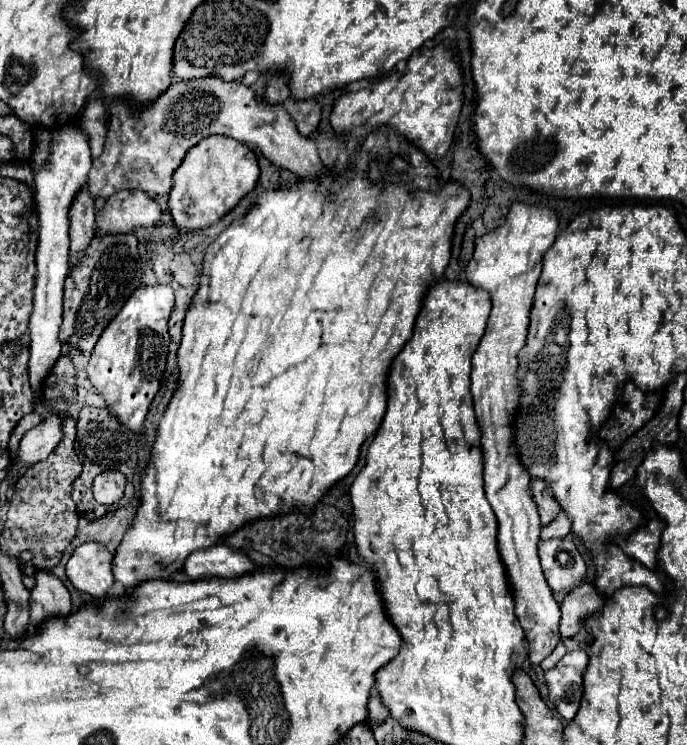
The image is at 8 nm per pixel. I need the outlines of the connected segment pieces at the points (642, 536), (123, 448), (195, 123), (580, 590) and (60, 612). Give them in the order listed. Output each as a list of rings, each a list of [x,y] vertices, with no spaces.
[[[657,518],[647,520],[647,524],[643,528],[639,528],[639,532],[631,532],[631,536],[627,536],[627,540],[623,540],[623,552],[627,552],[627,556],[635,556],[635,560],[639,560],[645,568],[655,570],[661,530],[663,530],[661,520],[657,520]]]
[[[85,406],[77,420],[77,446],[75,446],[79,458],[83,460],[83,472],[73,484],[73,500],[79,508],[79,512],[89,514],[97,508],[97,502],[91,496],[89,484],[93,484],[93,478],[107,470],[123,472],[127,480],[131,480],[135,468],[137,468],[137,440],[135,434],[121,424],[107,408],[89,408]]]
[[[207,76],[203,80],[173,78],[173,84],[169,86],[169,90],[163,92],[163,96],[155,98],[155,102],[151,104],[131,108],[129,100],[123,96],[109,102],[109,126],[105,136],[105,148],[101,156],[93,160],[91,174],[87,176],[89,192],[93,194],[93,198],[97,196],[109,198],[123,188],[139,188],[151,194],[169,194],[173,184],[173,172],[179,168],[187,150],[193,148],[199,140],[207,138],[209,134],[229,136],[251,148],[257,148],[277,168],[289,170],[297,174],[299,178],[315,178],[317,174],[325,172],[323,170],[325,166],[321,166],[321,160],[317,156],[315,140],[299,134],[299,130],[295,128],[295,122],[291,120],[291,116],[287,116],[285,108],[279,108],[279,104],[267,104],[263,98],[259,98],[253,92],[253,88],[237,80],[227,82],[227,80],[219,80],[217,76]]]
[[[581,584],[575,590],[571,590],[563,602],[561,602],[561,622],[559,622],[559,634],[561,638],[573,638],[583,620],[591,614],[603,608],[603,596],[595,590],[593,584]]]
[[[39,570],[35,576],[35,588],[31,590],[31,624],[37,628],[41,622],[55,618],[55,616],[69,616],[71,612],[71,596],[67,592],[67,588],[63,586],[63,582],[59,578],[55,578],[49,572]]]

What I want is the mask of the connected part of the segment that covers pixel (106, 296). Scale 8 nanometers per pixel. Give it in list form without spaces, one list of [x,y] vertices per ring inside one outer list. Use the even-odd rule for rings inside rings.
[[[95,234],[83,260],[79,260],[65,280],[65,312],[59,338],[77,350],[91,352],[105,326],[119,314],[125,300],[141,284],[143,272],[139,270],[137,236],[127,234]],[[127,268],[137,268],[129,270]]]

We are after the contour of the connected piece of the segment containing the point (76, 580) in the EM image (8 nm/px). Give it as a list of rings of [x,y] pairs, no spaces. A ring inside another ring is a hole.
[[[99,542],[81,544],[67,562],[67,578],[71,584],[91,598],[101,598],[113,586],[111,572],[113,554]]]

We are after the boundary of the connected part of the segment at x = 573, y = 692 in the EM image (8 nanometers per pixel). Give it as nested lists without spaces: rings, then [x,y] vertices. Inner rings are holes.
[[[573,650],[567,652],[551,670],[545,672],[549,700],[567,722],[571,722],[579,710],[585,668],[587,668],[585,650]]]

